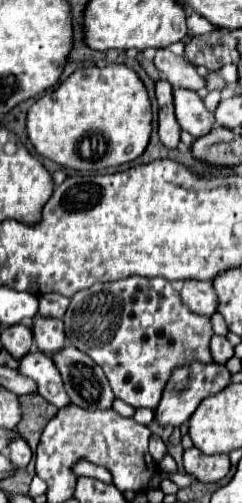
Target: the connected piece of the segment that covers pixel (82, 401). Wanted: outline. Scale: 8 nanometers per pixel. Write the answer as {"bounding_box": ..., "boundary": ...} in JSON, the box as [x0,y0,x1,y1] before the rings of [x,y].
{"bounding_box":[52,345,114,409],"boundary":[[[68,345],[62,351],[56,351],[52,359],[74,405],[84,409],[110,409],[114,393],[104,371],[86,353],[78,351],[74,345]]]}

